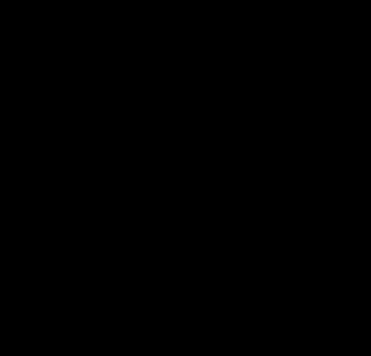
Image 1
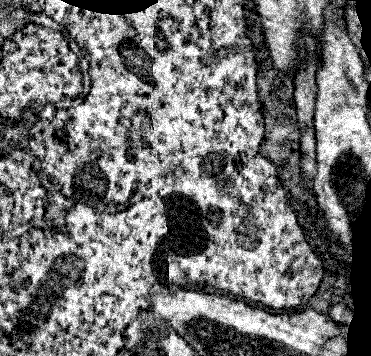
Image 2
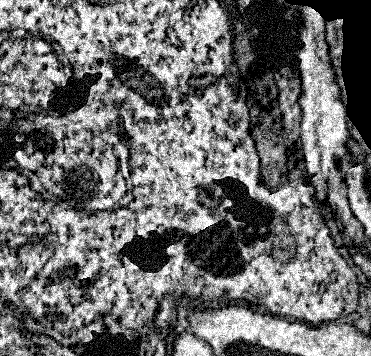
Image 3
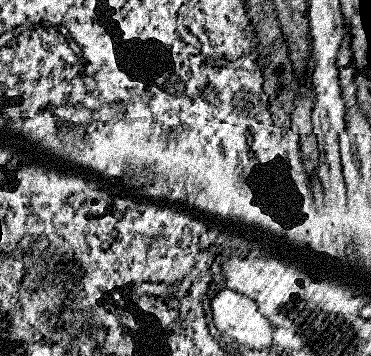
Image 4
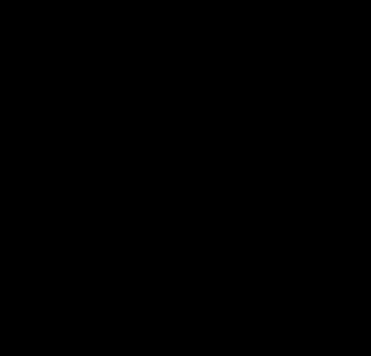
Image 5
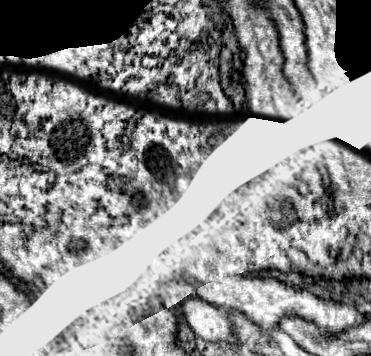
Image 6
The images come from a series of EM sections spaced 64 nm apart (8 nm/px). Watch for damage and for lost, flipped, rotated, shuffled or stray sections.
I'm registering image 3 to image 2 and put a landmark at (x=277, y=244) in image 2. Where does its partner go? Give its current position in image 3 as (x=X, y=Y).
(x=311, y=259)

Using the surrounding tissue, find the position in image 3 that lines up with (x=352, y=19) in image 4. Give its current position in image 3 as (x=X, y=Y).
(x=336, y=46)

